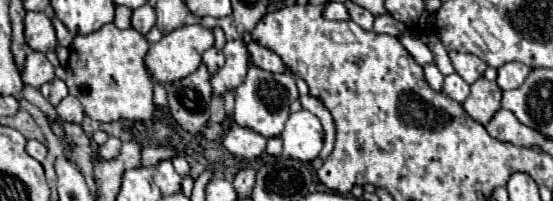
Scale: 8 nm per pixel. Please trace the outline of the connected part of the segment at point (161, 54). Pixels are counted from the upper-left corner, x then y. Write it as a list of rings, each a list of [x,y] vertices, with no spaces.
[[[184,25],[172,33],[164,35],[158,43],[154,43],[144,57],[144,65],[156,83],[168,85],[172,81],[184,79],[186,75],[194,73],[198,69],[198,65],[202,63],[202,53],[206,49],[210,49],[212,45],[214,45],[214,35],[210,29],[204,29],[202,25]]]

